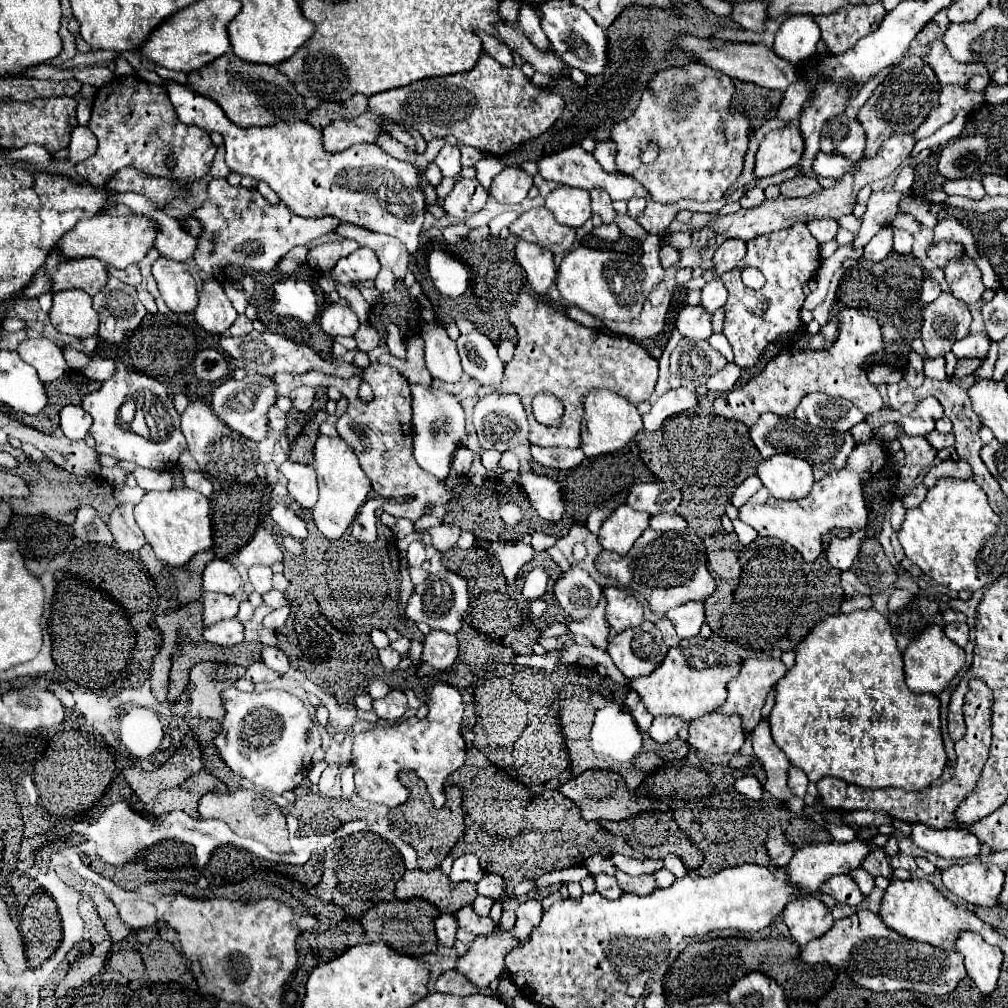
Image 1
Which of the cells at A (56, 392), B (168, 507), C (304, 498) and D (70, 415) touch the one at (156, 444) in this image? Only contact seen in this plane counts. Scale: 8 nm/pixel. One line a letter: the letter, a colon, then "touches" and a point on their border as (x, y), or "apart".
A: touches (89, 392)
B: apart
C: apart
D: touches (89, 415)

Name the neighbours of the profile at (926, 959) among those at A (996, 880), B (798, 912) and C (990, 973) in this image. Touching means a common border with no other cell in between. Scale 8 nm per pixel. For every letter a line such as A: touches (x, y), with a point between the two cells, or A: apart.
A: apart
B: touches (819, 936)
C: touches (963, 959)

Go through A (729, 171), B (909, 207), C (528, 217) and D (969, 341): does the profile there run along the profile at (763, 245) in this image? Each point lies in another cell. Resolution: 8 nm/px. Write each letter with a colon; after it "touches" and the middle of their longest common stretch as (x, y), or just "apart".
A: apart
B: apart
C: apart
D: apart

